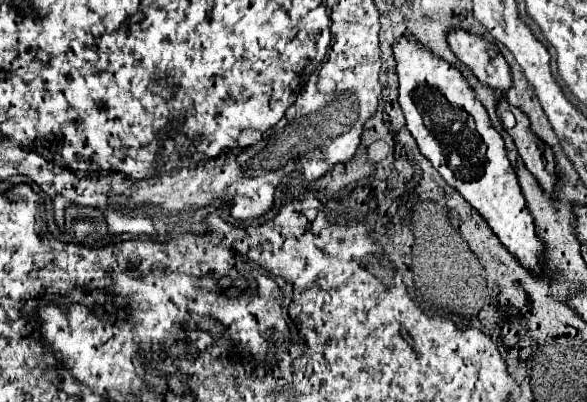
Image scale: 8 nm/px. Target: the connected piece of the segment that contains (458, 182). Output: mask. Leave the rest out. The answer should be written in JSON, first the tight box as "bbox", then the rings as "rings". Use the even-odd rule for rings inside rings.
{"bbox":[394,37,544,275],"rings":[[[402,37],[394,45],[394,57],[400,81],[398,103],[420,153],[434,165],[444,181],[488,221],[504,247],[536,275],[540,271],[538,259],[544,245],[534,233],[534,223],[526,209],[516,173],[506,157],[502,135],[490,125],[486,109],[474,97],[474,91],[456,67],[432,55],[414,39]]]}

